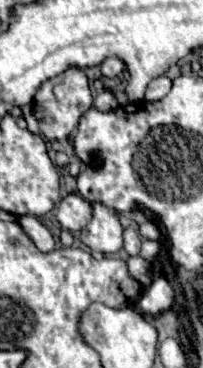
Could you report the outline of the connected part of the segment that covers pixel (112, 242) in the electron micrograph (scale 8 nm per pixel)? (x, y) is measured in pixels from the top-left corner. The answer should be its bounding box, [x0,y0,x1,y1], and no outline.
[80,204,122,254]

